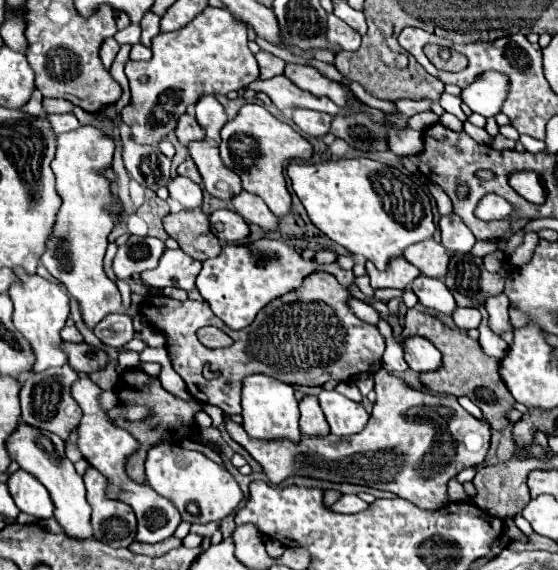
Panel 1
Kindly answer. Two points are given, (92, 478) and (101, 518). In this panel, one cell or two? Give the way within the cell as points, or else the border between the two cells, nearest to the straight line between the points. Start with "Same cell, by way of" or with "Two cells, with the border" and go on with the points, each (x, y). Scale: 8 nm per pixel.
Same cell, by way of (90, 486)

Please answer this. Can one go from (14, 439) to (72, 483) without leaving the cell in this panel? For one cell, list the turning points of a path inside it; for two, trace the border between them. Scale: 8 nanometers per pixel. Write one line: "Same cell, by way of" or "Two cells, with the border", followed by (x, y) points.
Same cell, by way of (69, 486)

